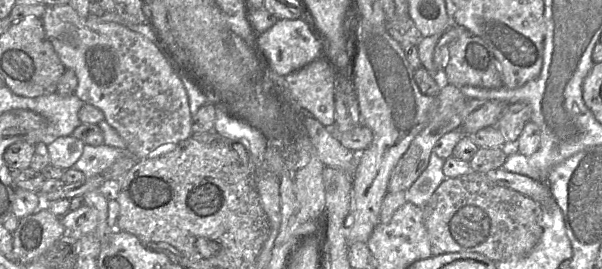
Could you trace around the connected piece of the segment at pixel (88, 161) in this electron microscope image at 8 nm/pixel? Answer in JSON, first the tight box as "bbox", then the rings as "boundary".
{"bbox":[73,144,127,178],"boundary":[[[102,144],[100,146],[84,145],[80,159],[73,166],[86,178],[94,177],[110,168],[119,158],[127,154],[122,150]]]}

